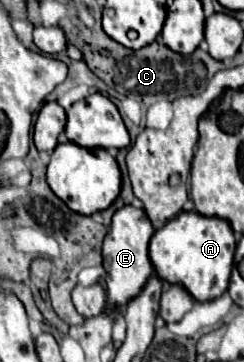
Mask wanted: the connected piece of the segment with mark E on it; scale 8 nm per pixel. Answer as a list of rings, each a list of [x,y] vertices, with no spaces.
[[[123,205],[113,213],[111,227],[103,243],[103,267],[107,271],[107,303],[111,307],[123,307],[123,303],[127,303],[131,295],[137,295],[139,287],[143,287],[143,283],[147,283],[147,279],[155,273],[149,259],[149,239],[153,231],[155,229],[145,209]]]

